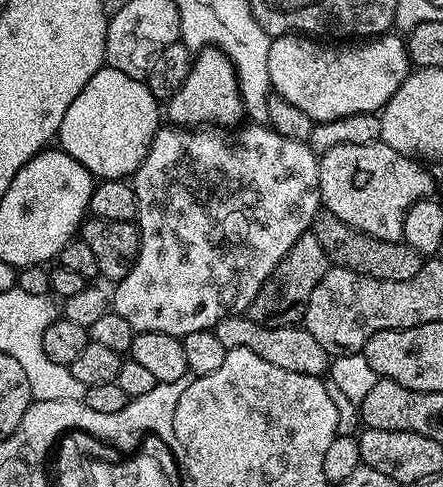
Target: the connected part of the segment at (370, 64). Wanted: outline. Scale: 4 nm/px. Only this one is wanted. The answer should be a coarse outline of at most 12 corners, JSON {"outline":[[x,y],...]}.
{"outline":[[384,33],[269,45],[272,92],[316,123],[379,113],[413,70]]}

